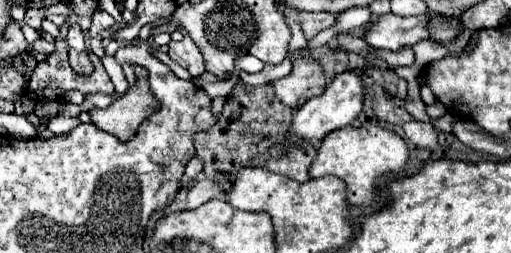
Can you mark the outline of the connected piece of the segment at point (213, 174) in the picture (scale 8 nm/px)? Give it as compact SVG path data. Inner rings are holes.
M238 78L232 94L226 96L224 110L218 122L210 130L202 130L194 134L196 156L202 158L204 162L204 174L218 184L232 184L240 168L258 166L298 182L308 182L310 180L308 170L316 158L314 146L304 146L304 150L296 150L296 154L284 154L282 160L268 158L268 152L266 152L266 136L286 136L292 116L294 116L294 110L288 110L288 106L280 104L270 84L252 86ZM240 142L246 142L246 144L240 146Z

